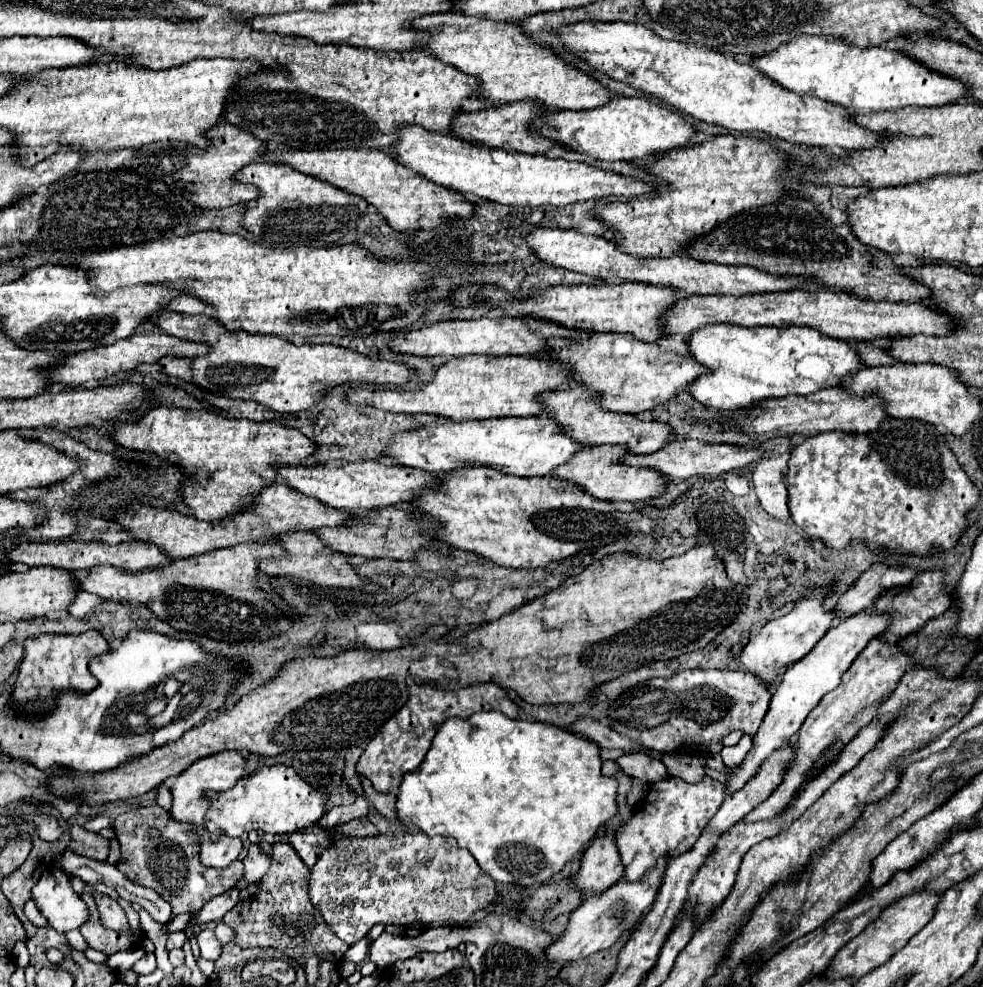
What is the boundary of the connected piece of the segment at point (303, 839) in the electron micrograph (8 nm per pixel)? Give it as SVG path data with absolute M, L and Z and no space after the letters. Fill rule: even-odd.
M315 825L313 829L307 829L307 831L297 831L293 835L281 835L281 839L295 847L295 851L299 853L299 857L303 859L303 863L307 867L315 865L319 851L331 847L331 839L319 825Z

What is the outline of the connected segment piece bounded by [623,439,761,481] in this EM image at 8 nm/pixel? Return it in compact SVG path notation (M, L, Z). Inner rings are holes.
M687 439L687 441L671 441L665 447L661 447L659 451L649 453L649 455L625 455L623 463L631 465L631 467L655 469L661 475L665 475L669 481L683 481L683 479L689 479L695 475L717 477L727 471L741 469L759 459L761 459L761 451L757 451L757 449L743 449L743 447L735 447L735 445L717 445L717 443L703 443L703 441Z

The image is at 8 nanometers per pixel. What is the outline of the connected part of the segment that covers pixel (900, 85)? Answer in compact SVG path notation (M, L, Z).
M801 35L753 59L753 67L773 83L799 95L817 97L853 111L895 111L903 107L939 107L959 101L965 87L943 75L935 75L911 57L881 47L851 47L835 37Z

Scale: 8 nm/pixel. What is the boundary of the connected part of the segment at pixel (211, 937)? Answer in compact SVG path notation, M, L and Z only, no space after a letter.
M209 927L203 929L203 931L197 935L197 941L199 941L199 947L201 947L201 957L205 957L205 959L209 959L209 961L215 961L215 959L221 955L223 945L217 941L213 929L209 929Z

